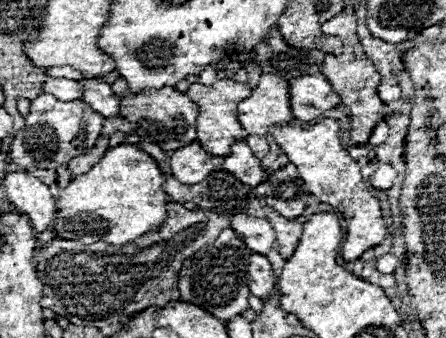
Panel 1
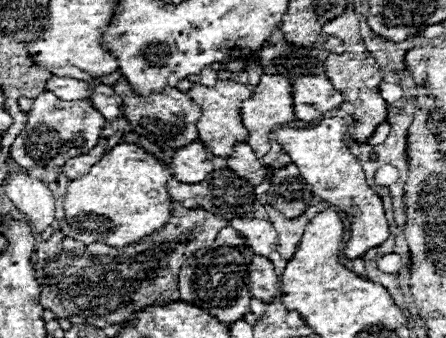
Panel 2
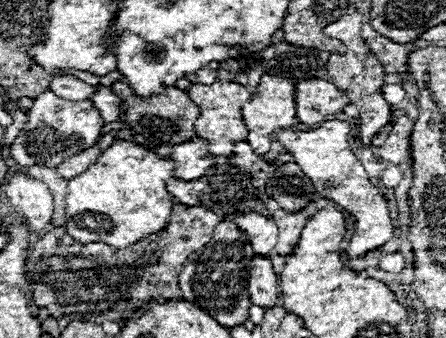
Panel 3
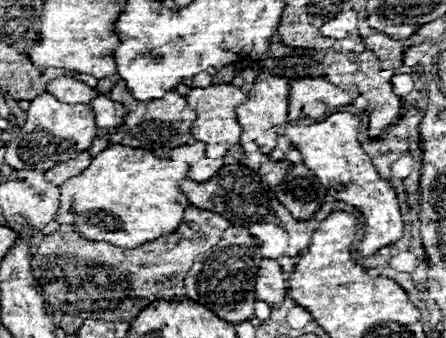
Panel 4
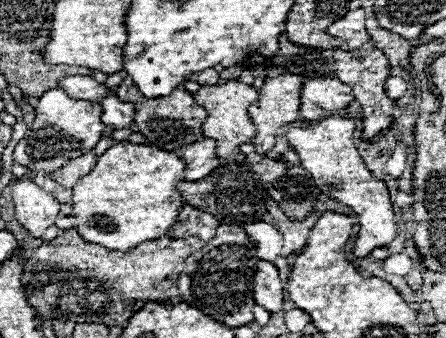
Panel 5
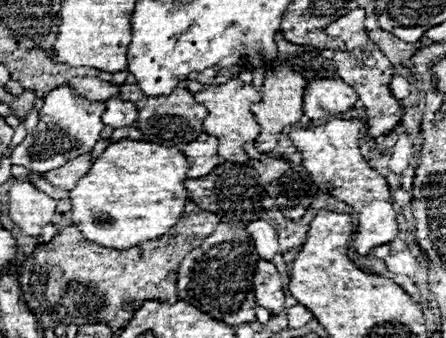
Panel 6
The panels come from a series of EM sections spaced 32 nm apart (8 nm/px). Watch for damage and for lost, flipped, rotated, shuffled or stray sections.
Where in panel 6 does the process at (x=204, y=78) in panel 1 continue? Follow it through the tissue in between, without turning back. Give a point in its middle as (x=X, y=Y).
(x=208, y=76)

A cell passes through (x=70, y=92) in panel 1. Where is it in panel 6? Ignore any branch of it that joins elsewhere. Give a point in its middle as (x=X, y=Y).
(x=92, y=88)

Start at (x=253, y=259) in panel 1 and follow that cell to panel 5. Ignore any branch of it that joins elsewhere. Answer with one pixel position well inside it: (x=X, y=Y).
(x=269, y=293)

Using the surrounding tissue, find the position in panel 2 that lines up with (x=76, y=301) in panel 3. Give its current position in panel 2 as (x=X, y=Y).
(x=80, y=303)

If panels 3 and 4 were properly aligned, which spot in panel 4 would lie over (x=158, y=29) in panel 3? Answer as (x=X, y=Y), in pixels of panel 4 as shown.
(x=158, y=36)

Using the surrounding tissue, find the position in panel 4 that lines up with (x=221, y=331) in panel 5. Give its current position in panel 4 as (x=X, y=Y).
(x=224, y=328)

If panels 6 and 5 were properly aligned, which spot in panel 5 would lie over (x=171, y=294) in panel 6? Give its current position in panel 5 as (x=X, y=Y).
(x=173, y=295)

